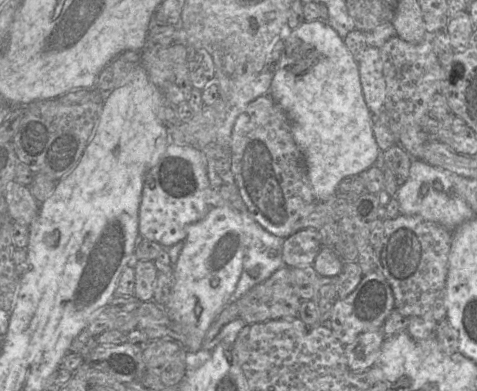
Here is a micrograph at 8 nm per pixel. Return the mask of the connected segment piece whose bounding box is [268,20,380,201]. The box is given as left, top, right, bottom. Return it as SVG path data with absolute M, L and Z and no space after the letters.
M325 21L303 22L291 31L268 95L287 115L317 201L331 198L342 179L361 175L376 162L380 149L372 131L372 114L363 97L358 62Z

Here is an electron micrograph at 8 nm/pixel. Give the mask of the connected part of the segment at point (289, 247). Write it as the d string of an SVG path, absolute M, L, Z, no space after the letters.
M301 229L283 240L281 257L289 268L312 266L322 247L318 230Z

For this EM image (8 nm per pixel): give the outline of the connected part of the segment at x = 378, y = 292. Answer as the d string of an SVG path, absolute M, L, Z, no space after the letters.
M373 271L363 275L358 286L347 297L334 301L328 327L345 346L364 332L382 329L394 308L394 296L390 285L381 273Z

